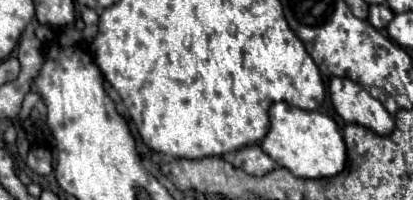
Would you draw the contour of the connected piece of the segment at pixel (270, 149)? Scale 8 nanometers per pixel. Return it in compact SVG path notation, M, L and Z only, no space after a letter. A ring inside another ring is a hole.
M283 101L273 103L269 109L269 131L261 141L261 149L279 167L289 169L301 179L335 177L345 167L345 143L337 123L319 111L303 111Z

